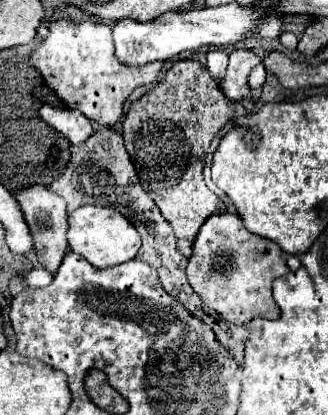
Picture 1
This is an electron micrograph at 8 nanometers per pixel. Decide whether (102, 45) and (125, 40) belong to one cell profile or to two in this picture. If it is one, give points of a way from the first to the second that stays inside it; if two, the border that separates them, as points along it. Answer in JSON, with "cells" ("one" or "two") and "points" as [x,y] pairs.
{"cells":"two","points":[[111,27],[116,58],[119,58],[120,62],[128,66],[144,67],[150,62],[165,61]]}

